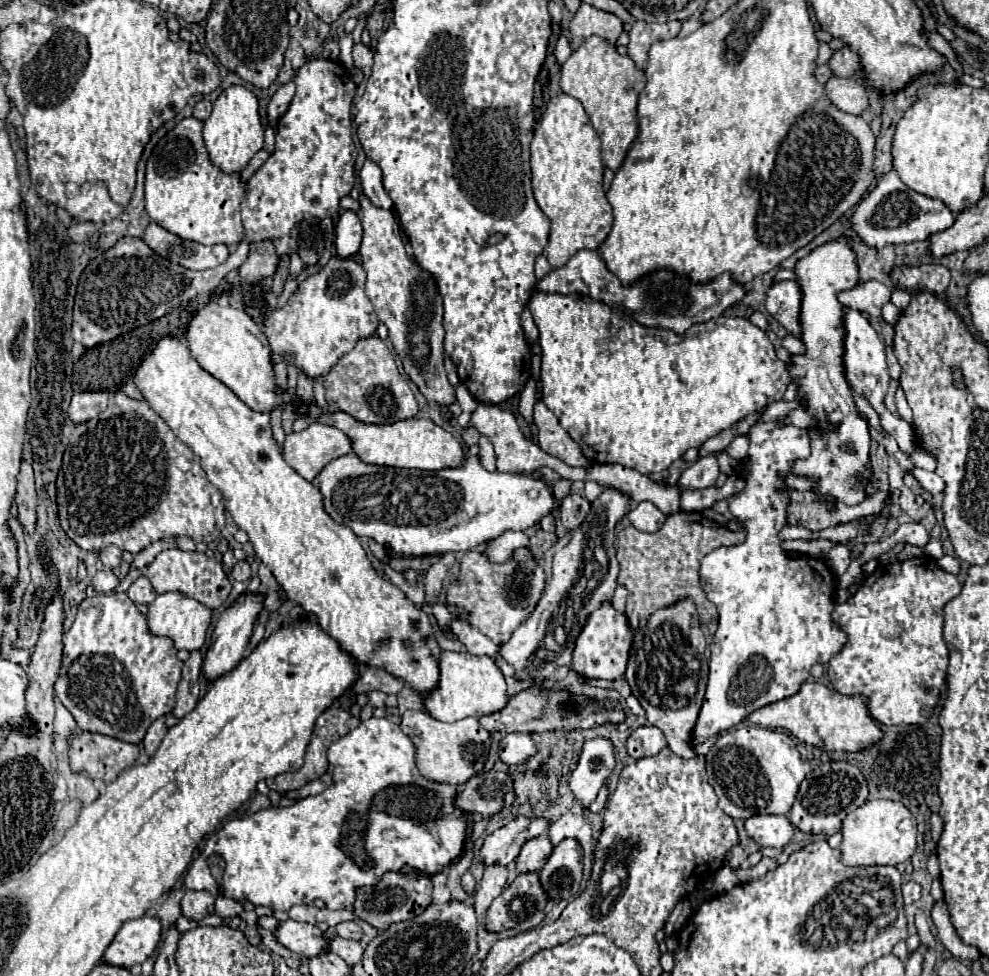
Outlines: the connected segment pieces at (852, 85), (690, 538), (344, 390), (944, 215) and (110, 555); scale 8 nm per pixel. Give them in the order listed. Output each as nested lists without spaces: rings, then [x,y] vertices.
[[[832,76],[826,82],[826,94],[836,108],[848,114],[862,114],[870,102],[866,86],[858,78],[836,78]]]
[[[670,514],[664,522],[664,526],[654,532],[638,532],[634,526],[628,526],[618,536],[618,562],[620,562],[620,576],[618,582],[628,588],[626,598],[626,616],[630,622],[630,628],[636,632],[642,626],[646,626],[652,612],[658,608],[666,608],[672,604],[672,592],[684,592],[684,596],[692,598],[700,616],[702,624],[708,624],[714,620],[716,606],[706,598],[700,586],[698,568],[700,560],[720,548],[720,546],[736,546],[746,540],[744,530],[728,530],[702,514]]]
[[[378,336],[360,340],[352,352],[344,354],[324,378],[324,388],[330,414],[346,412],[358,422],[394,424],[398,420],[410,420],[418,414],[418,404],[408,382],[398,372],[388,346]]]
[[[890,170],[888,174],[880,176],[876,188],[868,194],[868,198],[864,198],[856,206],[848,222],[850,222],[850,228],[862,240],[862,244],[880,250],[884,246],[898,246],[898,244],[908,244],[916,240],[926,240],[930,234],[950,228],[954,222],[954,214],[940,200],[932,200],[924,194],[910,190],[898,178],[898,172]]]
[[[108,546],[108,548],[104,548],[104,550],[100,552],[100,560],[102,560],[104,568],[114,570],[114,568],[118,568],[120,562],[122,562],[122,550],[116,548],[116,546]]]

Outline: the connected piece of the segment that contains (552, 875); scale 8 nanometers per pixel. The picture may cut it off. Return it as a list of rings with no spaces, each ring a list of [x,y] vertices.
[[[566,838],[554,846],[552,856],[540,870],[540,882],[550,900],[570,900],[578,894],[582,880],[580,856],[580,844],[574,838]]]

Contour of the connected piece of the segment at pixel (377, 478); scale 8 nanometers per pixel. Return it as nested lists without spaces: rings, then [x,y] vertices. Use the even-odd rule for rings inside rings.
[[[471,446],[469,456],[460,468],[446,468],[438,472],[396,470],[366,464],[356,454],[340,456],[326,464],[316,478],[322,494],[322,506],[334,522],[348,526],[356,536],[374,538],[380,546],[390,548],[390,554],[404,558],[476,550],[488,540],[500,536],[504,530],[526,530],[538,524],[542,516],[556,508],[556,500],[544,482],[502,482],[500,472],[488,472],[480,466],[478,453],[479,447]]]

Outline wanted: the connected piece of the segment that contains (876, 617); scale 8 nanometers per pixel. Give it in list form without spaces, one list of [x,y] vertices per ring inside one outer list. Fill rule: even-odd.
[[[932,556],[878,566],[862,582],[854,596],[850,596],[844,604],[836,604],[832,612],[834,622],[848,634],[846,646],[828,664],[832,686],[846,696],[864,696],[868,714],[884,726],[926,722],[942,698],[942,684],[946,686],[948,648],[942,638],[942,608],[946,602],[958,596],[960,590],[962,586],[958,578],[944,572]]]

